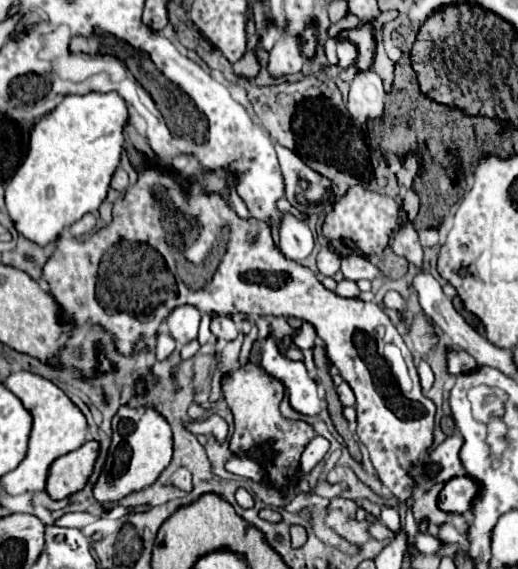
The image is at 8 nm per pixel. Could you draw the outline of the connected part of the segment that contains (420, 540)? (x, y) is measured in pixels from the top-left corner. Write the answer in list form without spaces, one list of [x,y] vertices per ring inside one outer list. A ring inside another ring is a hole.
[[[417,533],[415,535],[415,541],[413,541],[413,547],[421,553],[433,553],[441,547],[439,539],[437,537],[431,537],[431,535],[423,535],[423,533]]]

